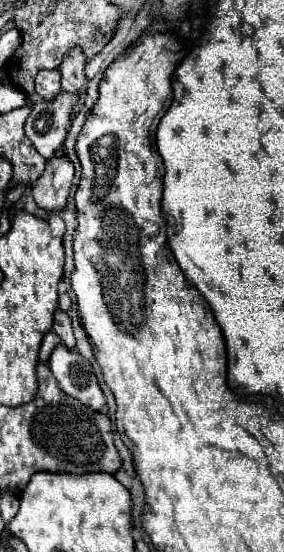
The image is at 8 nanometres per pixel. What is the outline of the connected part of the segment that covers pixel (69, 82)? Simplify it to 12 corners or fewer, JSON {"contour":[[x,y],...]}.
{"contour":[[74,46],[66,52],[60,74],[62,90],[82,92],[74,114],[84,104],[86,56]]}

